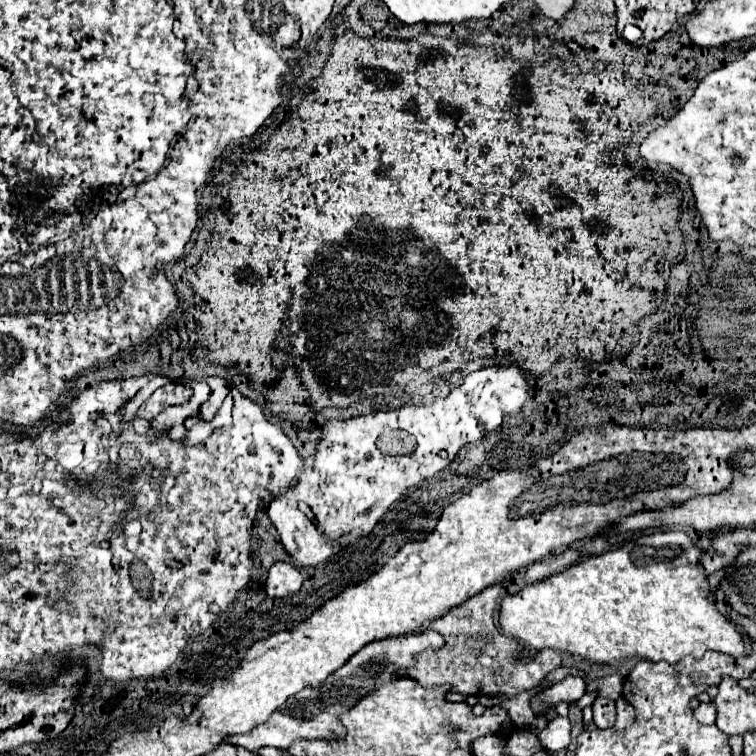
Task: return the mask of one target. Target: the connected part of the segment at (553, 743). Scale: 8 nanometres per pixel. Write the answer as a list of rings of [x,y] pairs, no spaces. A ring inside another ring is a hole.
[[[557,716],[548,723],[544,735],[540,735],[540,743],[546,743],[546,749],[556,753],[570,747],[570,721],[568,717]]]

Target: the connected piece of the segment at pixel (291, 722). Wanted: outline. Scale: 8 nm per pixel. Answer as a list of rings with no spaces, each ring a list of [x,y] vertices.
[[[428,629],[416,635],[404,635],[404,637],[388,637],[382,641],[368,643],[352,655],[344,667],[334,671],[326,681],[322,681],[316,687],[316,699],[306,699],[304,703],[304,691],[290,697],[278,711],[272,713],[272,717],[266,723],[260,723],[246,735],[230,735],[226,741],[232,745],[246,747],[248,751],[258,751],[260,747],[278,747],[288,749],[296,739],[342,739],[346,729],[342,727],[342,721],[338,719],[342,713],[350,711],[358,699],[366,697],[370,691],[376,691],[378,687],[392,683],[394,679],[406,677],[402,675],[402,669],[410,669],[416,663],[416,655],[426,649],[440,649],[444,647],[442,635]]]

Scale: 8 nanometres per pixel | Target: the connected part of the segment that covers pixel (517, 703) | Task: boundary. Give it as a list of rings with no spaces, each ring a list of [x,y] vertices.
[[[534,688],[501,703],[500,706],[508,711],[511,721],[517,727],[528,727],[536,720],[536,714],[530,708],[528,700],[538,691],[542,691],[542,689]]]

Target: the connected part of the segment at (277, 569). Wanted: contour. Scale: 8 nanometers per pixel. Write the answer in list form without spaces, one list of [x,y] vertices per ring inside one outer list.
[[[274,563],[266,579],[266,595],[270,599],[282,599],[288,593],[296,593],[302,587],[302,573],[290,563]]]

